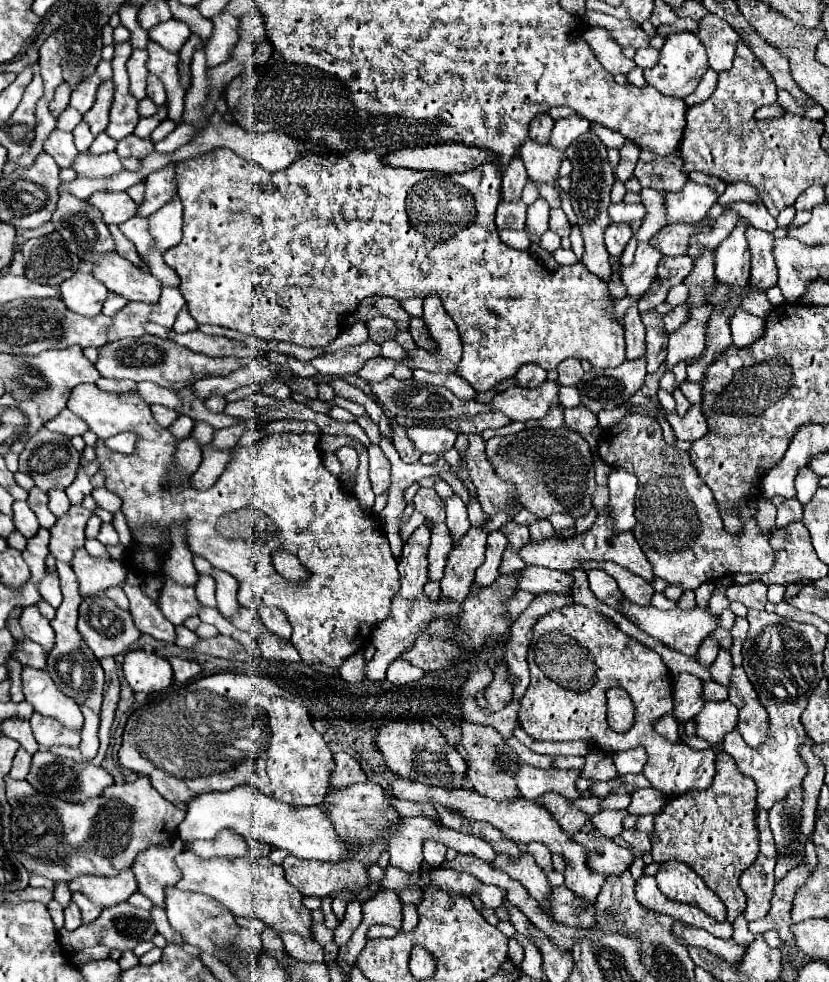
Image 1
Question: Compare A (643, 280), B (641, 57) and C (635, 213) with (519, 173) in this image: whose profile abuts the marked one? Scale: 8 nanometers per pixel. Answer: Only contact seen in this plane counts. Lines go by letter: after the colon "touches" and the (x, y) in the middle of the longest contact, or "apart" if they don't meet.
A: apart
B: apart
C: apart

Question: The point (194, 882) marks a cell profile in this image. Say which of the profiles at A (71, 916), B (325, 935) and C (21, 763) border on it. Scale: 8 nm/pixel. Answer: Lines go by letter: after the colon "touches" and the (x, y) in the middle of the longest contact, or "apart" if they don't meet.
A: apart
B: touches (311, 931)
C: apart

